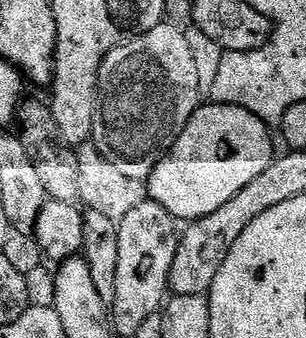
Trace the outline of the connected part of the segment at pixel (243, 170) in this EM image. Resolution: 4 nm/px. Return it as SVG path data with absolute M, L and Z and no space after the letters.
M205 102L197 107L172 148L148 176L147 198L162 205L177 221L201 219L206 213L214 213L272 164L272 135L268 131L269 124L238 105Z

